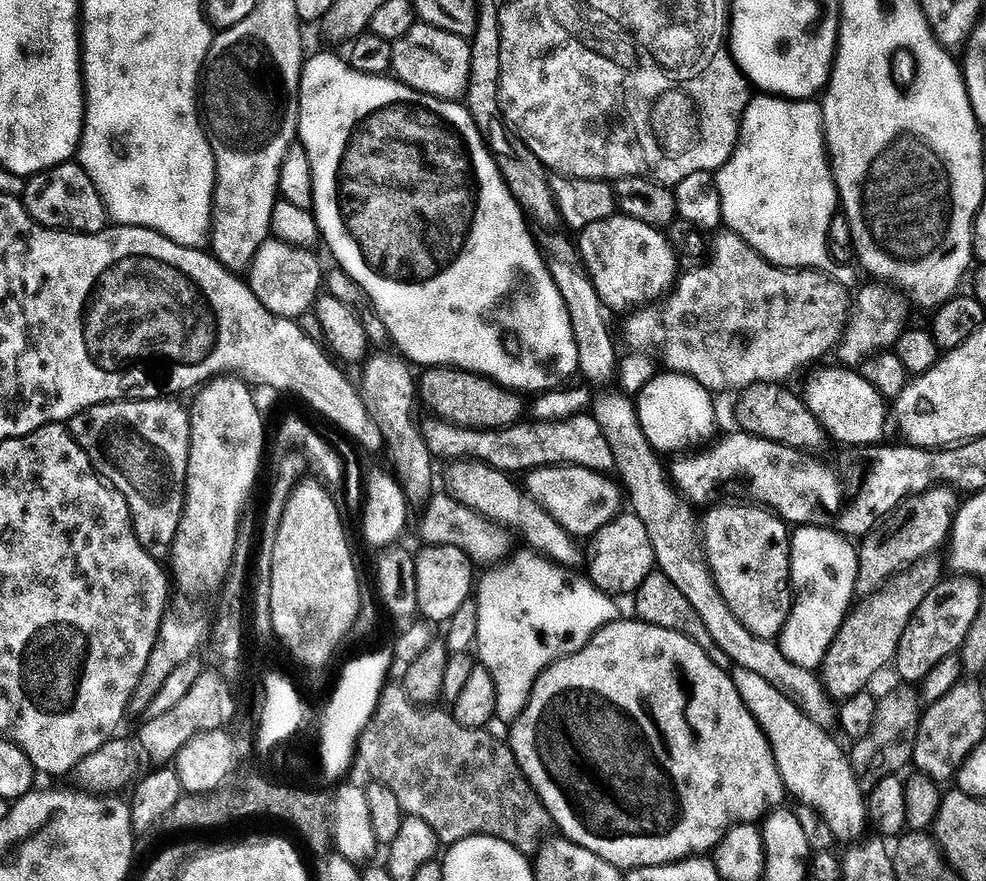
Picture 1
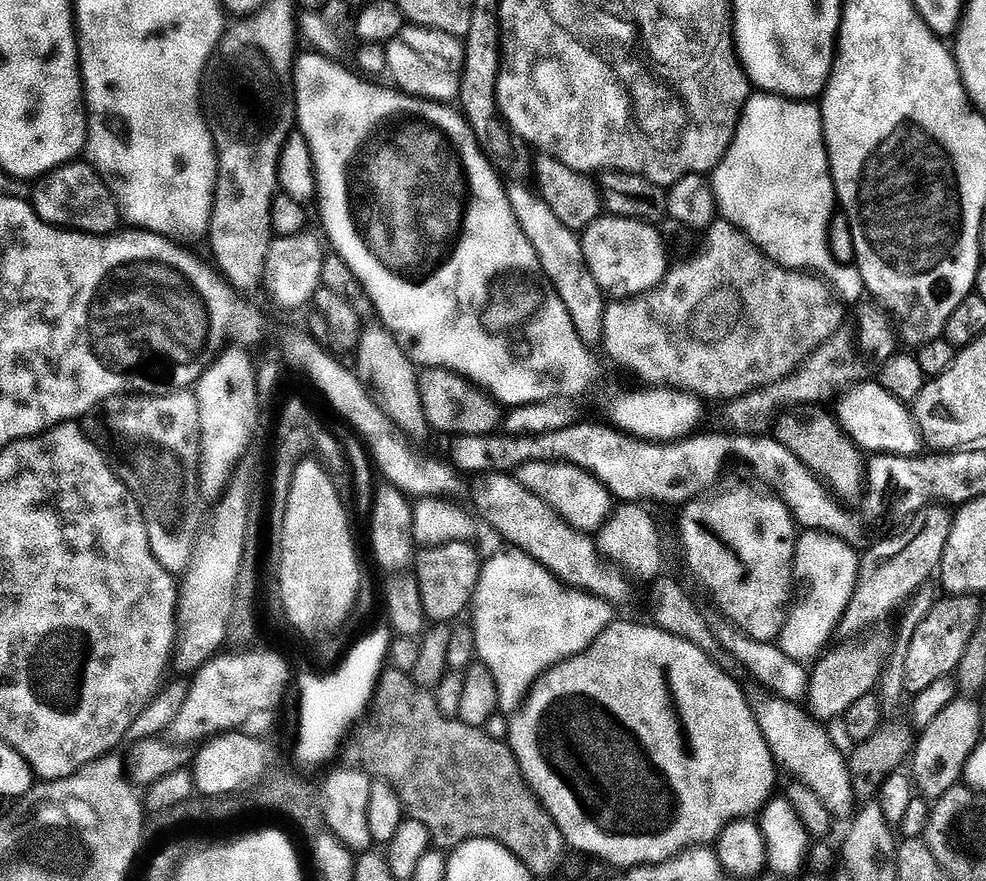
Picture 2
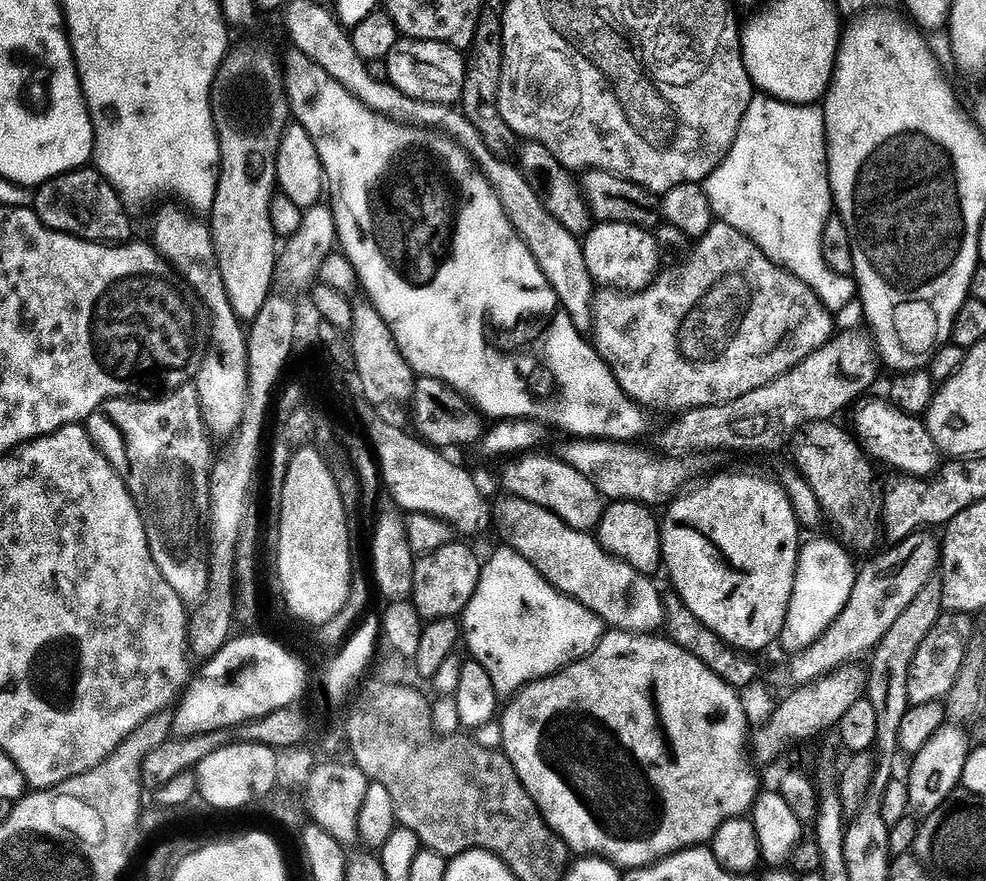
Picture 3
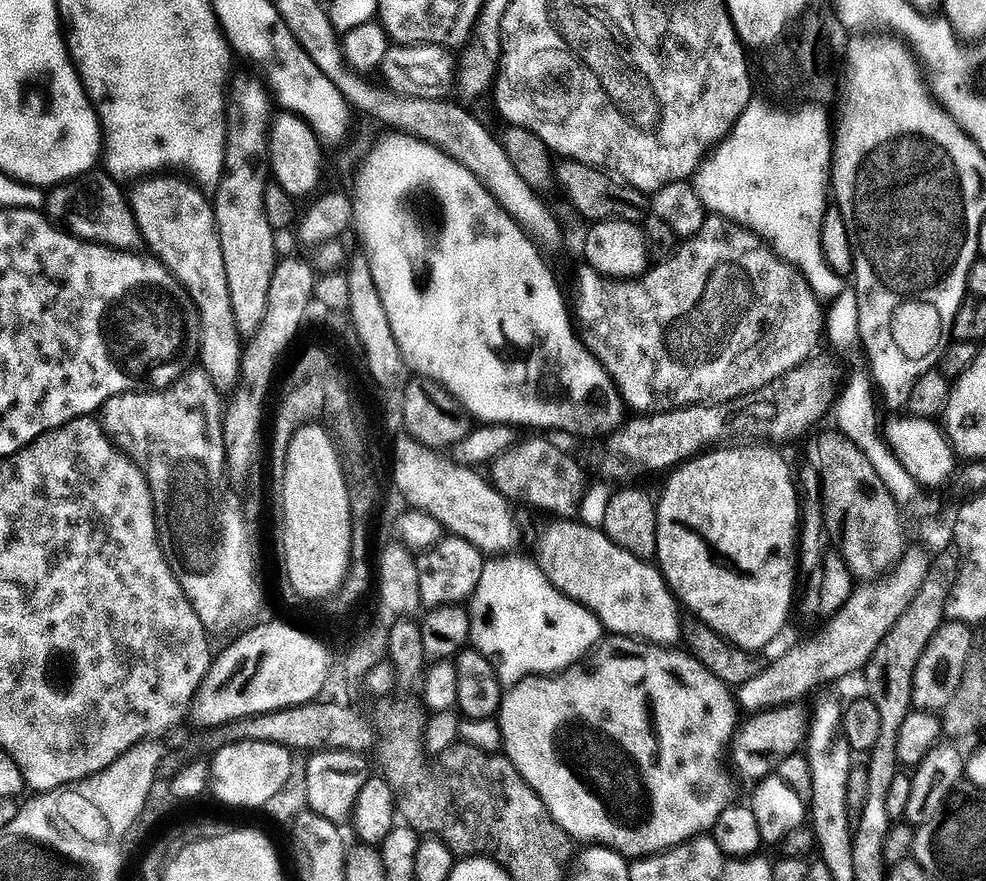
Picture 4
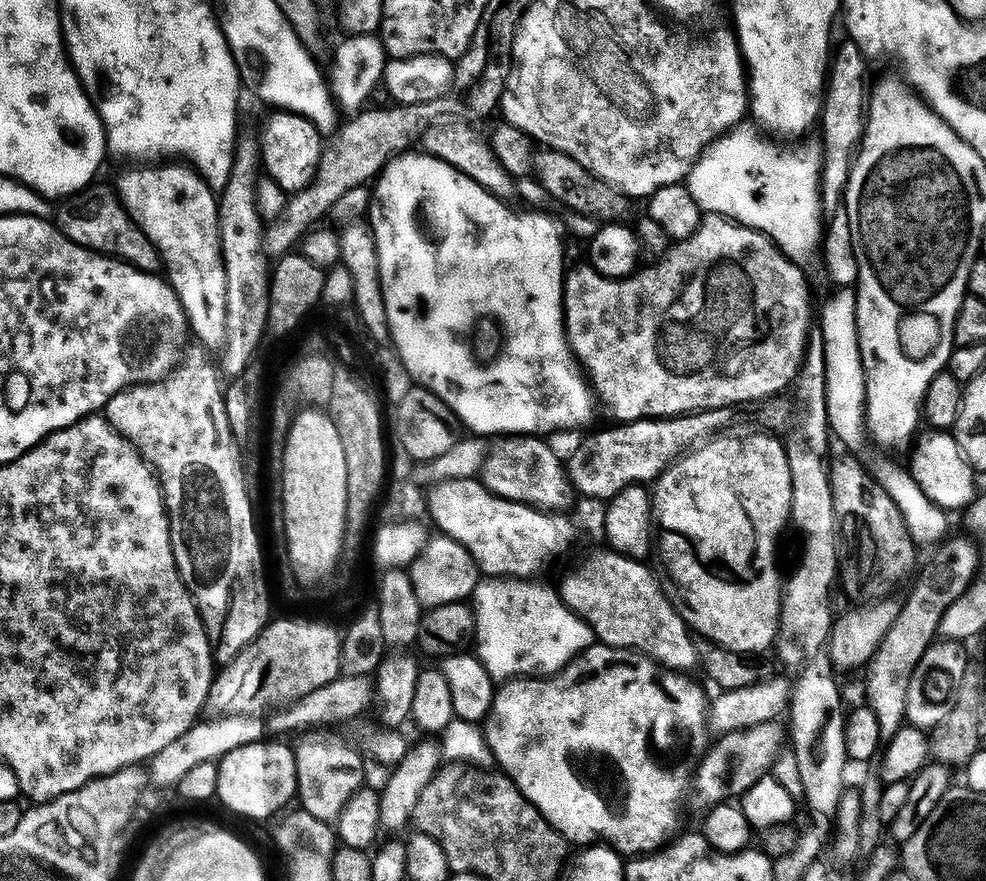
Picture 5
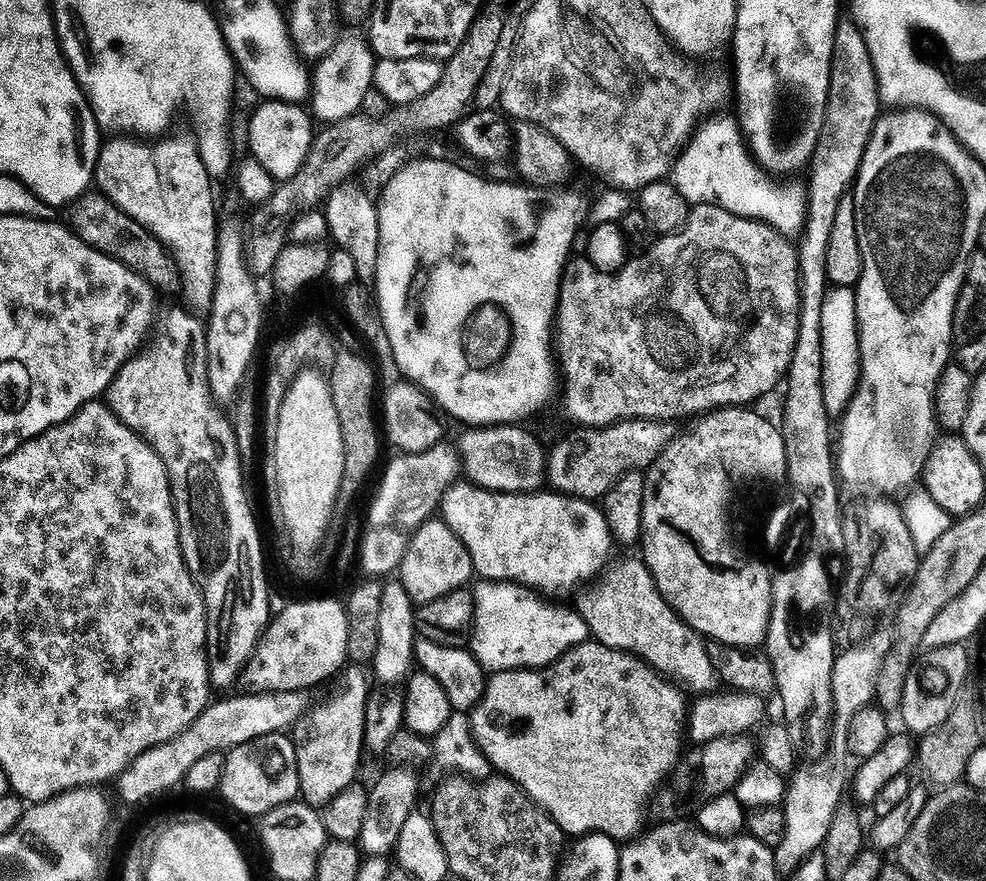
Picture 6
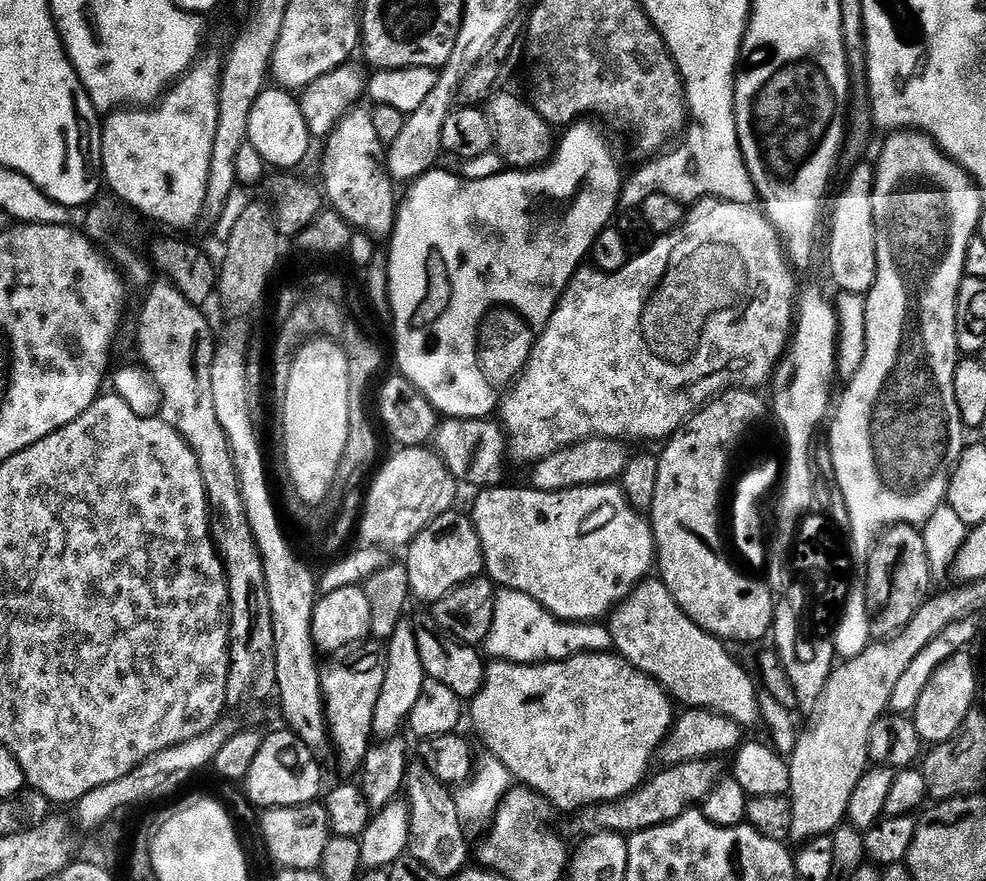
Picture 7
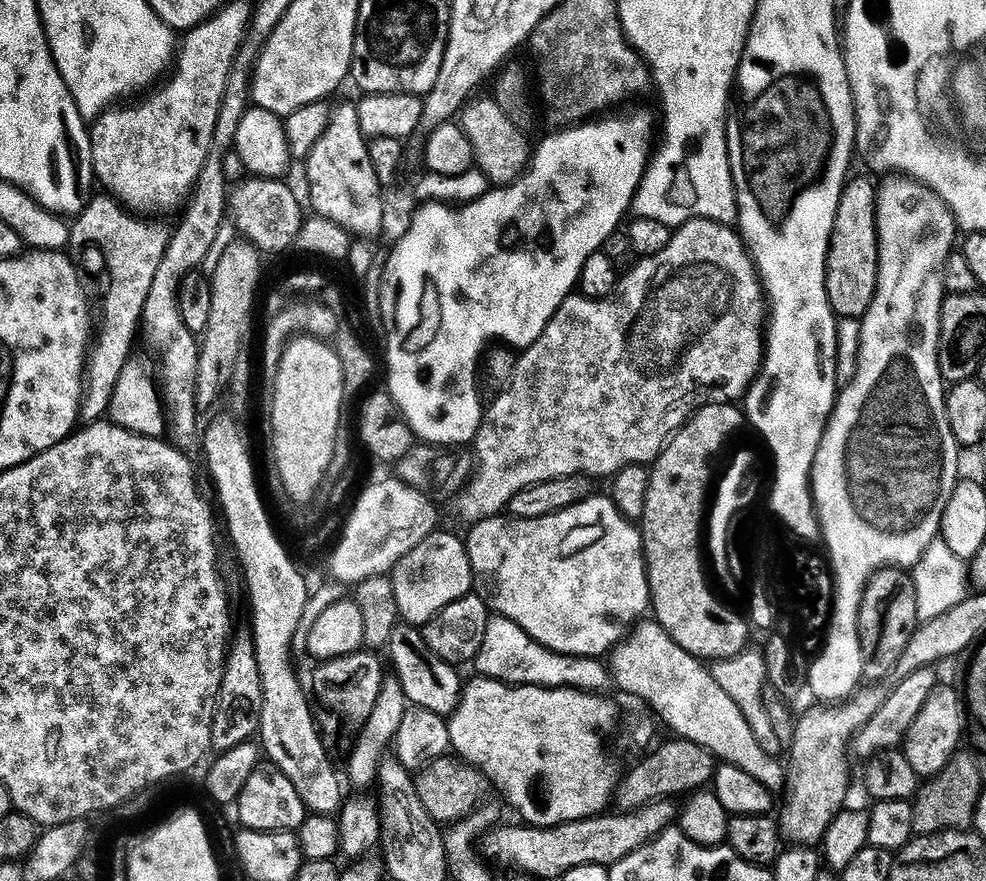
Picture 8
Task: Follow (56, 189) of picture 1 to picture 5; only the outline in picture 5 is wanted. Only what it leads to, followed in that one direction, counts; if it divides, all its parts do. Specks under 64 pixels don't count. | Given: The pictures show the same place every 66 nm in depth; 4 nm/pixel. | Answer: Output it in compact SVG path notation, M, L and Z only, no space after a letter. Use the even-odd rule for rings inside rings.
M89 186L83 192L67 197L55 213L56 227L78 246L110 256L114 260L123 260L140 272L159 273L162 268L162 257L154 242L150 242L150 238L142 234L142 230L132 221L120 197L111 187L96 187Z

